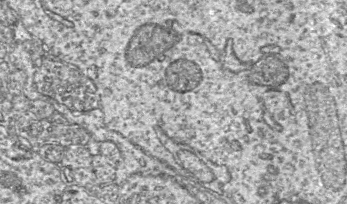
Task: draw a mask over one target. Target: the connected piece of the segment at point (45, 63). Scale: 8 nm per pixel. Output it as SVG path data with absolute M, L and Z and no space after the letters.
M41 43L35 50L35 86L75 112L87 112L100 107L94 82L79 69L51 54Z

